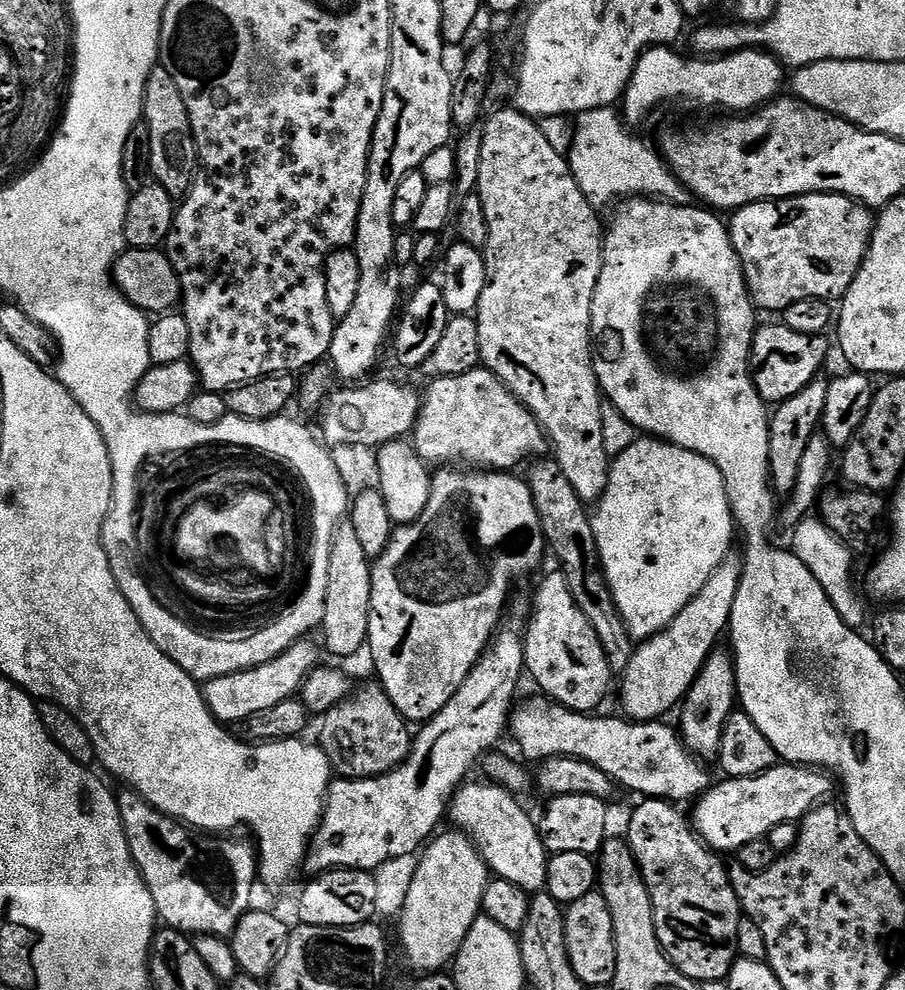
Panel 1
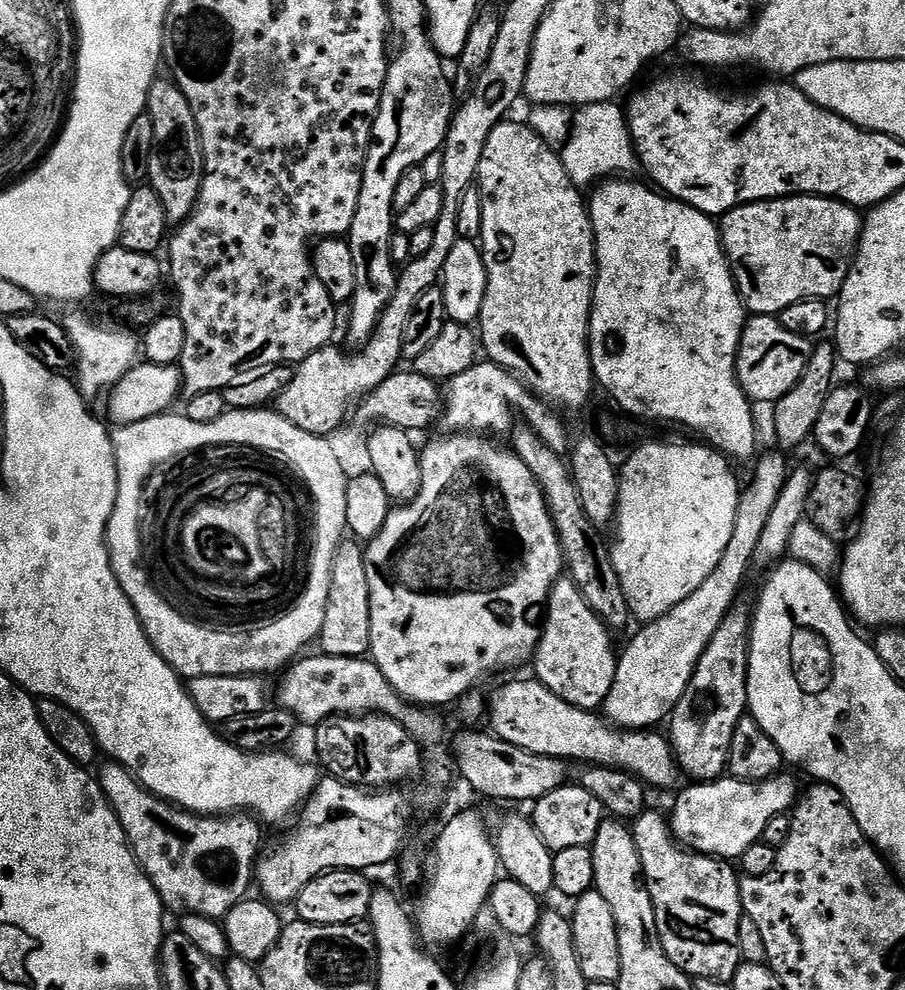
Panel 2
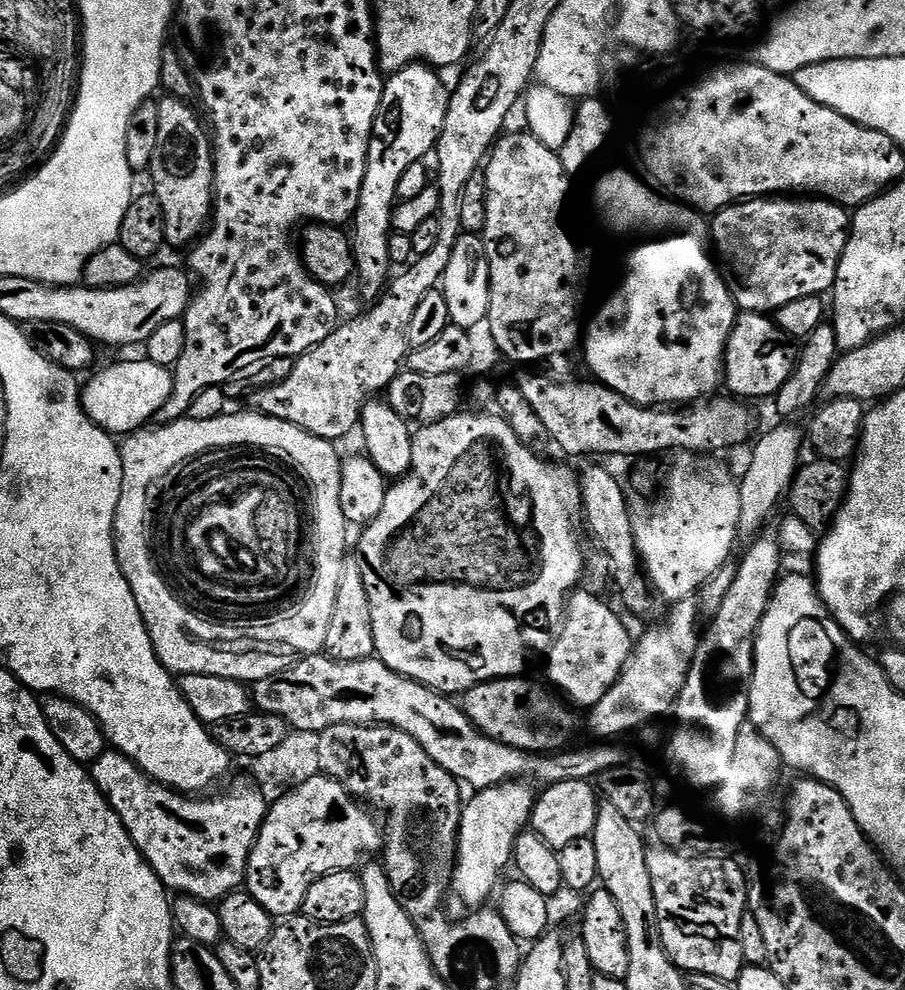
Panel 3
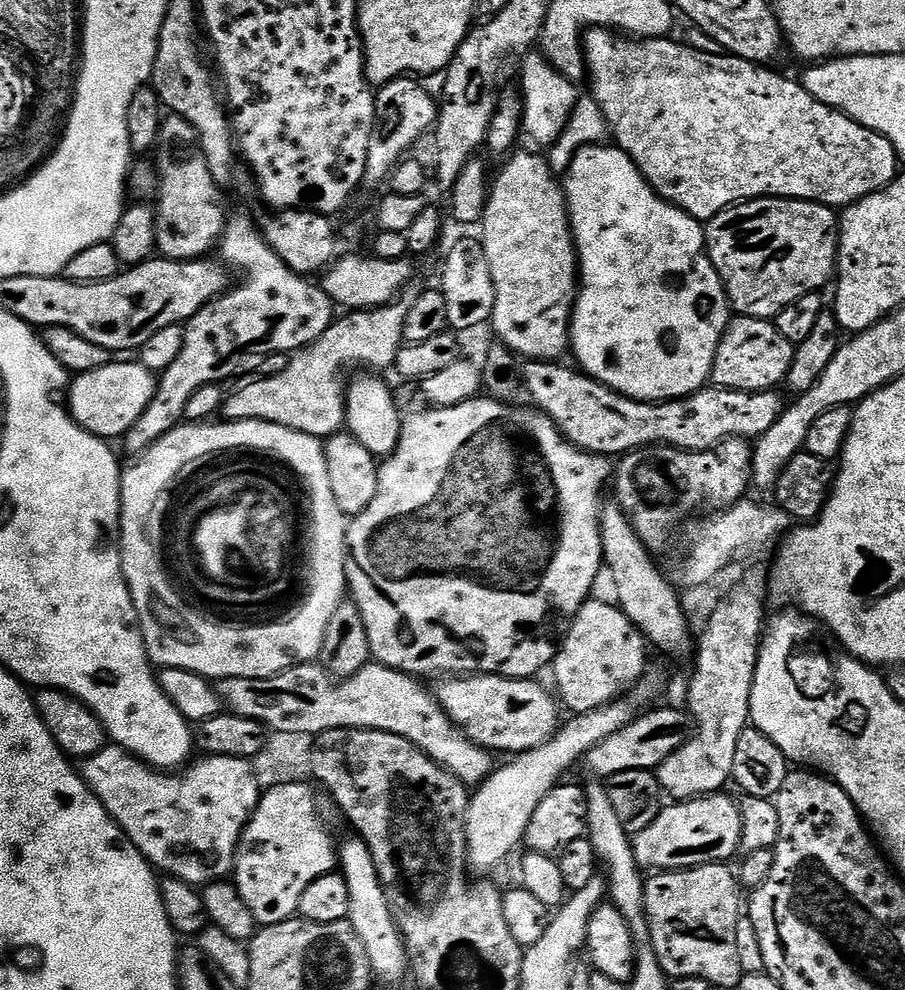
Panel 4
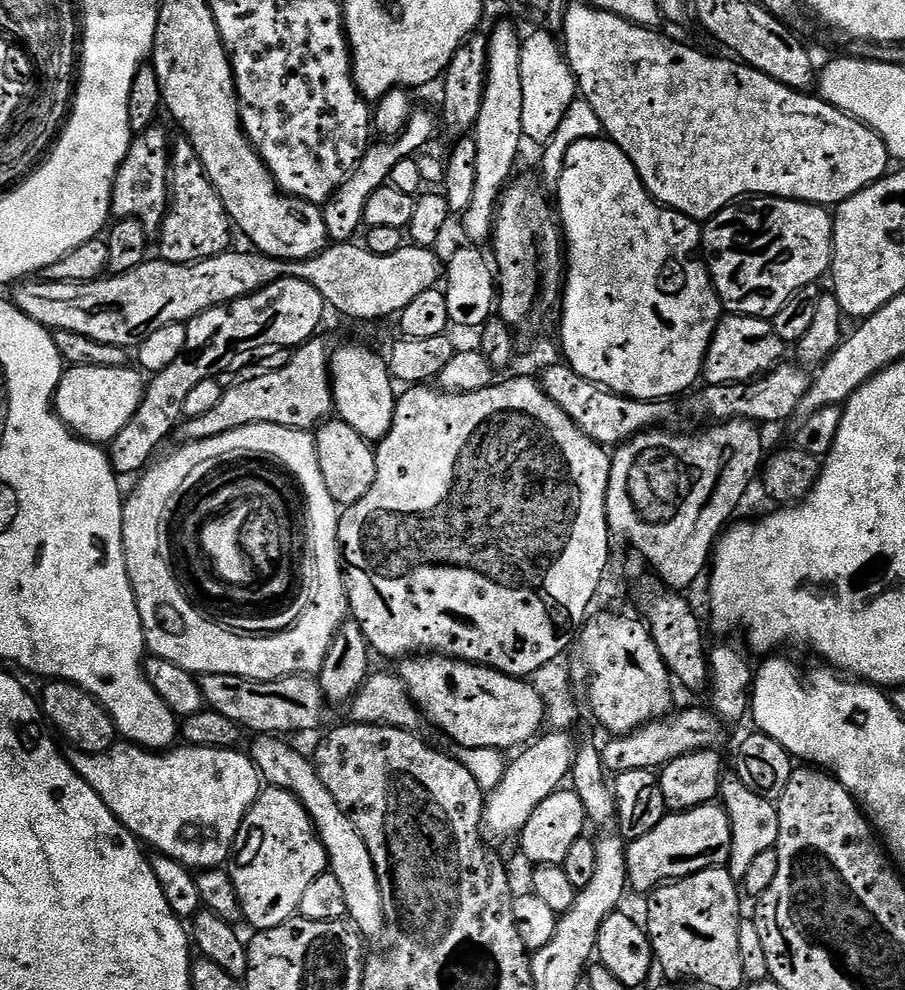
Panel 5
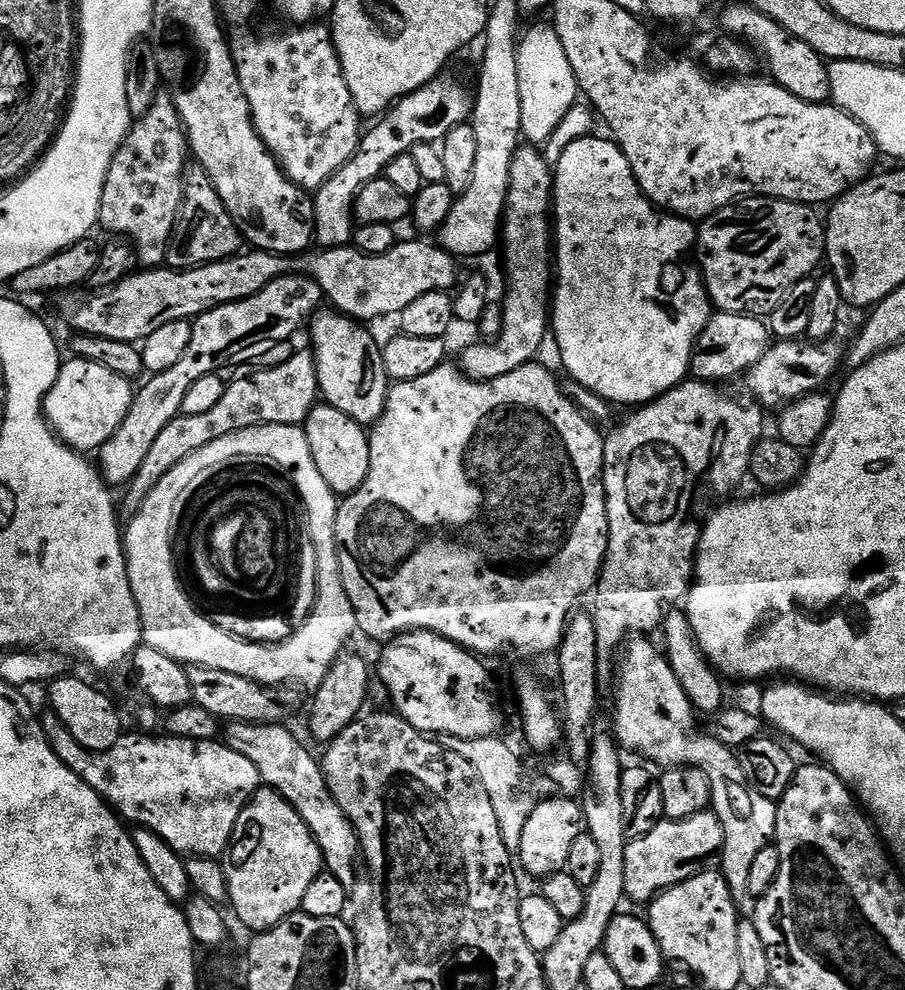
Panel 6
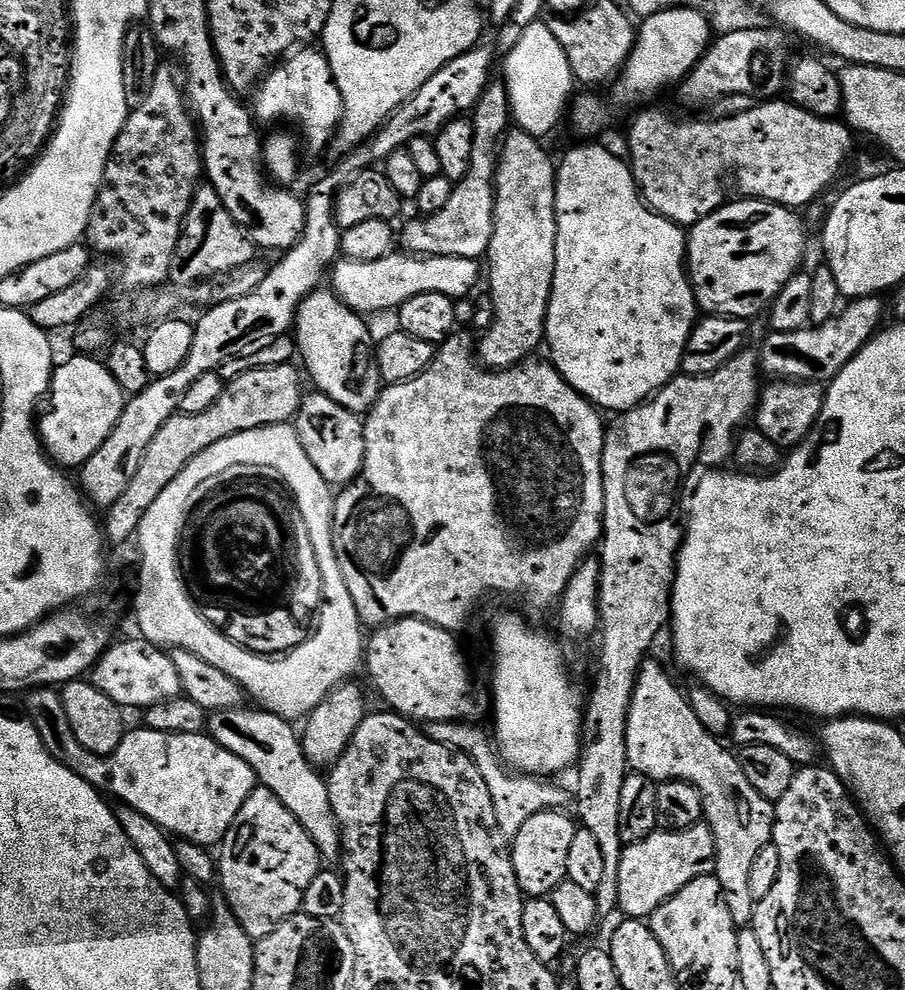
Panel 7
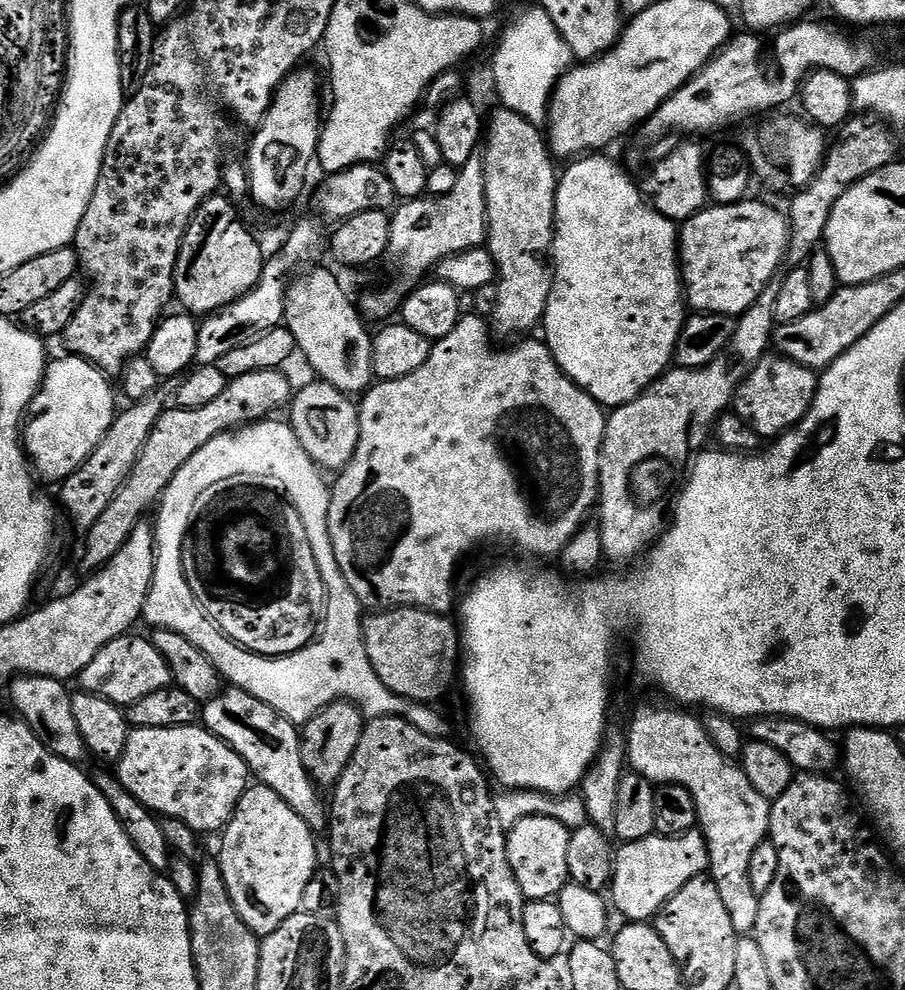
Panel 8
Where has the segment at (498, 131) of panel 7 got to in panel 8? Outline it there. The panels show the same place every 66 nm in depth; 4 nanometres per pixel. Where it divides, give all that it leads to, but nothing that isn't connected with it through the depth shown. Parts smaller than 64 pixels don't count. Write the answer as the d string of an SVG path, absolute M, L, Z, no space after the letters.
M477 154L459 169L458 183L450 194L401 203L391 213L387 259L404 274L424 274L446 258L481 247L488 235L485 182L484 158Z

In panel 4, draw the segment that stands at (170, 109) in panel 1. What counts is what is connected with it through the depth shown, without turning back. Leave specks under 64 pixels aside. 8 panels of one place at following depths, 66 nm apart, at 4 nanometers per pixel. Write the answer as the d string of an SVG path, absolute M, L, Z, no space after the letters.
M173 114L165 115L160 123L160 133L154 149L154 167L158 177L158 199L156 209L156 252L165 260L198 260L209 255L221 241L226 225L222 189L214 182L210 166L206 166L206 154L202 154L202 142L198 130L186 122L186 118Z

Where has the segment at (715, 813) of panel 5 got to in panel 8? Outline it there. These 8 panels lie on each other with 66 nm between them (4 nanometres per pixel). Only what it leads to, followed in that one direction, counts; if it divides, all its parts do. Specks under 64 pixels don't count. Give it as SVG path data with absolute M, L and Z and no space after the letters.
M693 830L681 836L648 836L645 840L621 843L614 852L610 904L628 922L651 921L664 908L664 903L686 882L708 872L708 847L704 835Z

